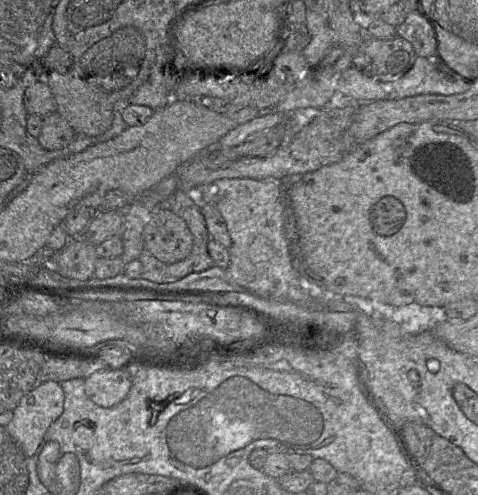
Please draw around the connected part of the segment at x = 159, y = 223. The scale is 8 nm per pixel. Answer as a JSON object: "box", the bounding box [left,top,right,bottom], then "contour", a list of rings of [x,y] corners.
{"box":[143,208,193,263],"contour":[[[157,208],[143,229],[144,248],[158,260],[174,263],[185,259],[193,247],[192,233],[179,215]]]}

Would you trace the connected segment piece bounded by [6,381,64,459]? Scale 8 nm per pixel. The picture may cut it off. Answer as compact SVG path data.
M46 381L26 394L12 411L13 419L6 429L27 459L36 453L48 428L63 409L61 385Z

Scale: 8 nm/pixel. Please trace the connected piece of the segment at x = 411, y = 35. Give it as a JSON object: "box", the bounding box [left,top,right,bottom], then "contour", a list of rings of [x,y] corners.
{"box":[396,10,436,58],"contour":[[[420,10],[411,11],[402,24],[396,27],[397,35],[407,40],[413,47],[417,56],[435,58],[436,53],[436,33],[433,20]]]}

